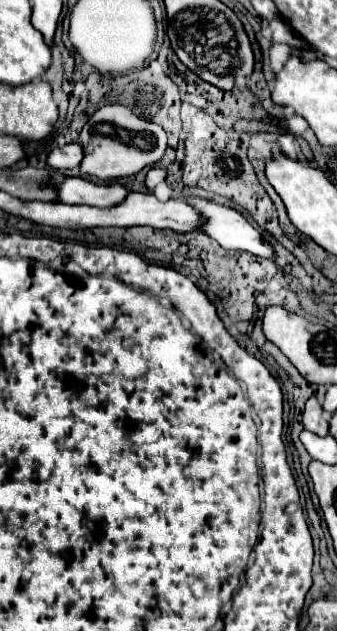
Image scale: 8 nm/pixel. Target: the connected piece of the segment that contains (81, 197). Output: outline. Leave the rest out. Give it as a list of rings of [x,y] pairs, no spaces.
[[[66,177],[56,185],[56,201],[58,203],[78,203],[78,205],[94,205],[94,207],[106,207],[118,203],[122,195],[128,195],[128,189],[112,183],[112,185],[100,185],[92,183],[80,177]]]

